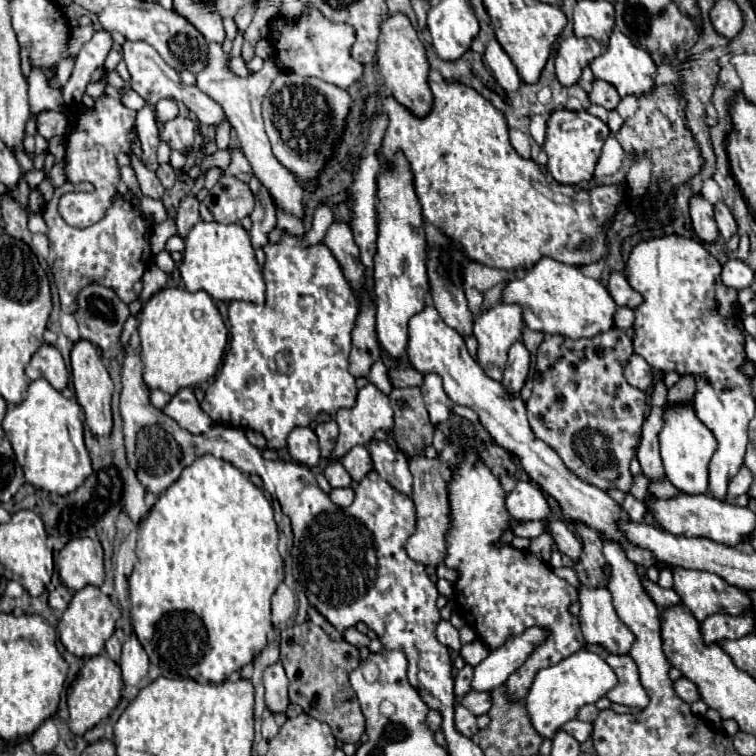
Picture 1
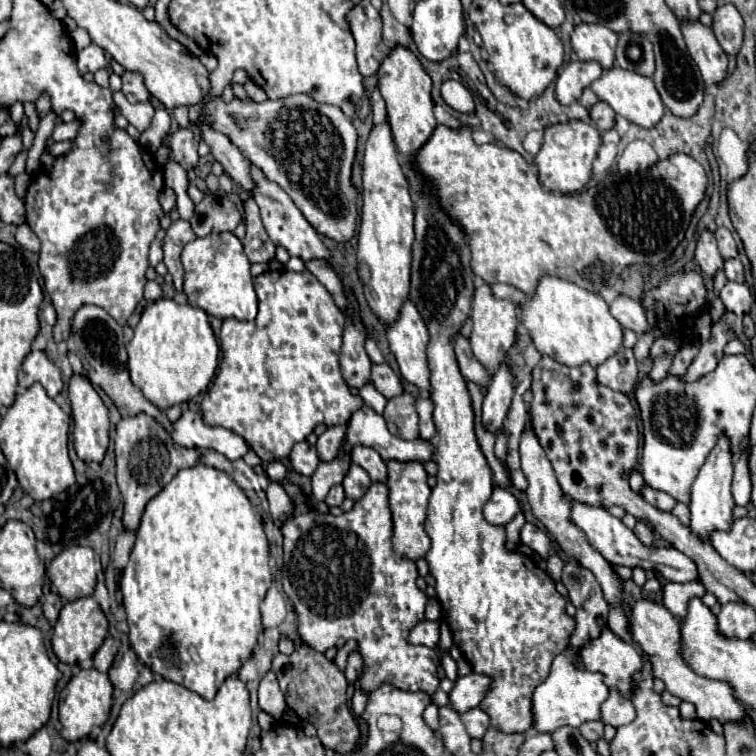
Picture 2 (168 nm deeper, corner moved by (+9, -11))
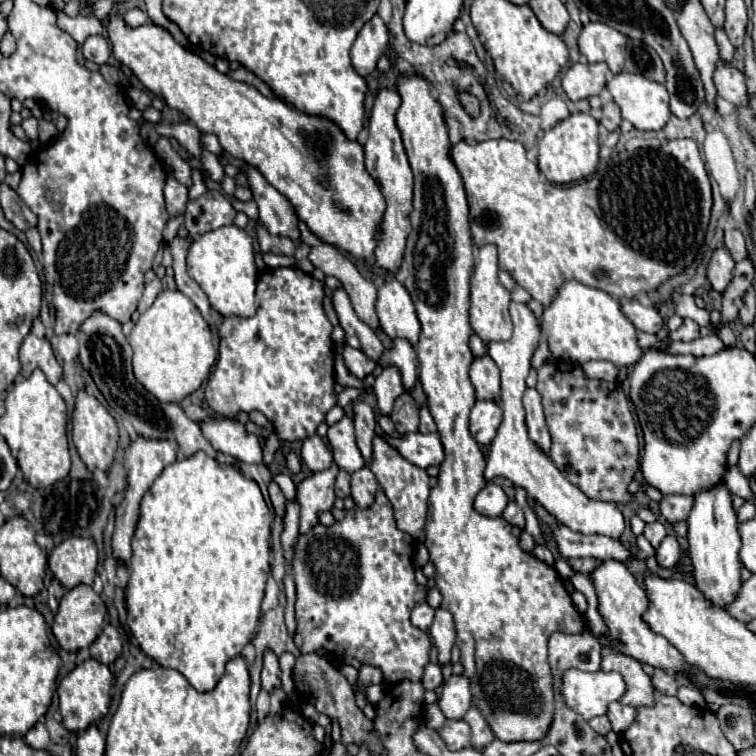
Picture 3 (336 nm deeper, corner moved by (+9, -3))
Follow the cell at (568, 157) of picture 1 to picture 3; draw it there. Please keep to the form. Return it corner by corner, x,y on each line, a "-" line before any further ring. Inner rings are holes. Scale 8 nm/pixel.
574,113
542,133
538,141
538,169
552,183
572,183
596,171
598,151
598,121
590,113

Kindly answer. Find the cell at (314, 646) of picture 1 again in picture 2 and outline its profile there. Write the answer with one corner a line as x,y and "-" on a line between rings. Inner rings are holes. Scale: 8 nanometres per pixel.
300,643
292,655
278,653
272,659
272,671
278,677
280,689
286,697
286,705
304,721
312,723
318,731
318,737
326,749
332,749
340,755
354,751
360,737
358,725
352,719
352,713
346,705
346,687
348,681
338,665
324,657
324,653

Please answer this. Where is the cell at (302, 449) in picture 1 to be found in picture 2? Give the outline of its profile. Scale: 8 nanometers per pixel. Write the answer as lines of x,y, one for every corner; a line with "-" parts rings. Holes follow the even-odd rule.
306,441
296,443
296,445
292,447
292,451
290,451
288,459
290,459
292,469
294,469
296,473
300,473
300,475
308,475
308,477
314,473
316,465
320,463
320,459
318,459
318,455
316,455
314,445
310,447

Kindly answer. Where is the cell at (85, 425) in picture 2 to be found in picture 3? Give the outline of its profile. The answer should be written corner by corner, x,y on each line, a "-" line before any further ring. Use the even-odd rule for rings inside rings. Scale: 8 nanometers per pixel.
80,391
76,397
76,407
72,413
72,441
80,453
80,459
90,471
100,469
108,473
118,449
118,427
114,417
86,391

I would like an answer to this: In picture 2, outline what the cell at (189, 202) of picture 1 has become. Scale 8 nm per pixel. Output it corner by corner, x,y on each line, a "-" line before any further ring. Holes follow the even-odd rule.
178,219
174,221
168,229
166,229
166,237
164,237
164,263
168,267
168,273
174,277
174,287
178,291
182,291
182,277
184,277
184,269
180,263
180,253
184,249
186,243
194,241
196,235
190,227
188,221

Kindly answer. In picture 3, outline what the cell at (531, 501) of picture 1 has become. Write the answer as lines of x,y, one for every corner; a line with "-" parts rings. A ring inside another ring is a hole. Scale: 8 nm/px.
486,483
486,487
476,495
474,509
486,517
498,517
508,503
506,493
496,483

